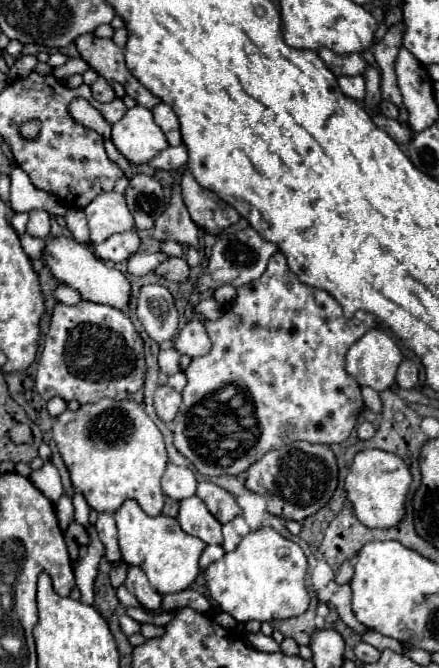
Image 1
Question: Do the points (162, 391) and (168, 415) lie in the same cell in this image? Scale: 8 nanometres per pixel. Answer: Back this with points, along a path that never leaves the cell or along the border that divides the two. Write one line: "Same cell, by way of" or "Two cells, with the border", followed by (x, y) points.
Same cell, by way of (160, 405)

